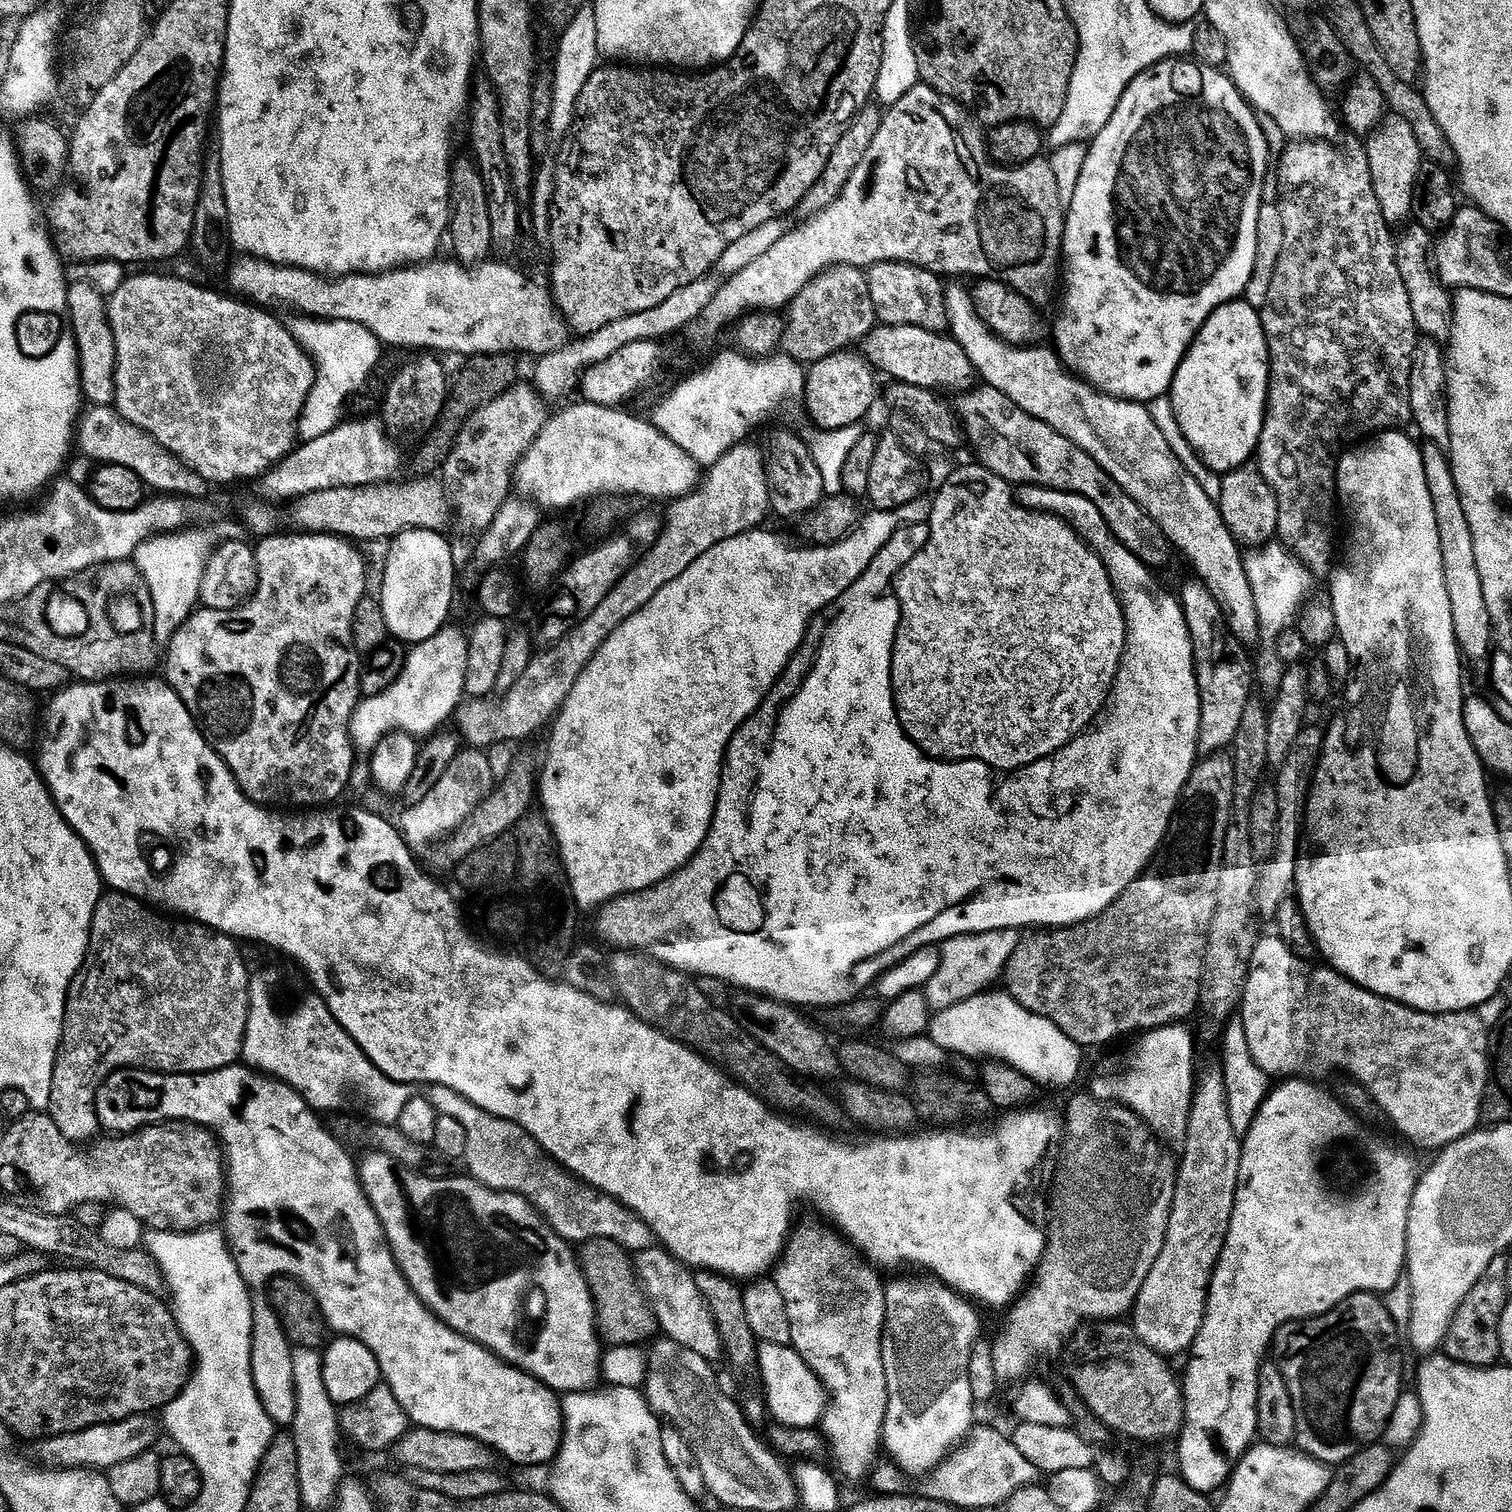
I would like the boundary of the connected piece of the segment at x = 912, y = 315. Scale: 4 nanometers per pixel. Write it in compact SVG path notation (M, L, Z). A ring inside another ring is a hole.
M882 262L881 264L873 264L871 268L867 269L866 272L867 280L869 284L869 290L870 290L870 298L873 299L874 304L874 310L876 311L876 319L879 321L880 324L897 324L898 326L922 326L922 330L930 330L931 332L944 332L945 329L947 329L948 326L948 315L945 312L945 306L944 306L944 293L945 293L945 287L940 283L942 283L941 277L937 275L935 272L927 272L925 268L915 268L912 264L899 264L898 262Z

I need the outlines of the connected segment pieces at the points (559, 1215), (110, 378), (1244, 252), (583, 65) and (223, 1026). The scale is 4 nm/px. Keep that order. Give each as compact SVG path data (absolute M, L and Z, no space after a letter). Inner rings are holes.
M431 1085L426 1095L436 1112L446 1118L455 1118L465 1128L466 1154L463 1163L468 1164L467 1171L479 1184L526 1198L563 1240L613 1240L630 1254L645 1252L653 1247L650 1226L646 1226L638 1214L599 1188L591 1188L584 1181L577 1180L541 1150L536 1139L526 1134L522 1126L474 1106L474 1102L462 1098L462 1094L454 1094L450 1086Z
M80 278L68 285L67 319L72 319L76 339L74 356L80 359L80 388L89 405L107 408L116 403L116 339L108 317L108 300L93 284Z
M1173 58L1173 59L1171 59L1171 60L1163 60L1163 62L1162 62L1162 63L1160 63L1160 64L1154 64L1154 65L1152 65L1152 67L1151 67L1151 68L1147 68L1147 70L1145 70L1145 72L1143 72L1143 73L1142 73L1142 74L1138 74L1138 78L1134 78L1134 82L1130 82L1130 86L1129 86L1129 87L1128 87L1128 89L1126 89L1126 90L1125 90L1125 91L1124 91L1124 93L1123 93L1123 94L1122 94L1122 98L1121 98L1121 99L1120 99L1120 101L1119 101L1119 102L1118 102L1118 106L1117 106L1117 107L1116 107L1116 109L1115 109L1115 110L1114 110L1114 114L1113 114L1113 115L1112 115L1112 117L1111 117L1111 118L1110 118L1110 122L1106 122L1106 126L1105 126L1105 128L1103 128L1103 130L1102 130L1102 134L1098 134L1098 135L1097 135L1097 136L1095 136L1095 137L1094 137L1094 139L1093 139L1093 140L1091 140L1091 141L1090 141L1090 143L1089 143L1089 144L1088 144L1088 145L1087 145L1087 149L1088 149L1088 153L1087 153L1087 154L1086 154L1086 162L1085 162L1085 163L1084 163L1084 165L1083 165L1083 166L1082 166L1082 174L1081 174L1081 175L1080 175L1080 177L1079 177L1079 178L1078 178L1078 186L1074 186L1074 198L1073 198L1073 199L1072 199L1072 201L1071 201L1071 202L1069 202L1069 203L1068 203L1068 204L1067 204L1067 206L1066 206L1066 215L1065 215L1065 217L1064 217L1064 246L1063 246L1063 249L1062 249L1062 264L1063 264L1063 267L1064 267L1064 268L1065 268L1065 269L1066 269L1066 272L1067 272L1067 268L1068 268L1068 297L1066 297L1066 298L1065 298L1065 300L1064 300L1064 304L1065 304L1065 306L1066 306L1066 307L1068 307L1068 316L1064 316L1064 317L1062 317L1062 318L1061 318L1061 320L1060 320L1060 321L1058 321L1058 322L1057 322L1057 324L1056 324L1056 344L1055 344L1055 343L1054 343L1054 351L1055 351L1055 353L1056 353L1056 355L1057 355L1057 356L1058 356L1058 357L1059 357L1059 359L1060 359L1060 362L1061 362L1061 364L1063 364L1063 365L1064 365L1064 367L1065 367L1065 368L1067 368L1067 369L1068 369L1068 371L1069 371L1069 372L1071 372L1071 373L1072 373L1072 375L1073 375L1073 376L1078 376L1078 377L1080 377L1080 379L1081 379L1081 380L1083 380L1083 381L1084 381L1084 383L1085 383L1085 384L1089 384L1089 386L1090 386L1090 387L1092 387L1092 388L1096 388L1096 389L1098 389L1098 391L1099 391L1099 392L1101 392L1101 393L1102 393L1102 394L1106 394L1106 395L1107 395L1107 396L1113 396L1113 397L1114 397L1114 398L1118 398L1118 399L1119 399L1119 400L1133 400L1133 402L1134 402L1134 403L1135 403L1135 404L1143 404L1143 405L1145 405L1145 406L1148 406L1148 405L1149 405L1149 404L1150 404L1150 403L1151 403L1151 401L1152 401L1152 400L1154 400L1154 399L1158 399L1158 398L1159 398L1159 397L1160 397L1160 396L1168 396L1168 395L1169 395L1169 393L1171 393L1171 390L1172 390L1172 383L1173 383L1173 382L1174 382L1174 374L1175 374L1175 373L1176 373L1176 371L1177 371L1177 370L1178 370L1178 366L1179 366L1179 365L1180 365L1180 363L1181 363L1181 362L1182 362L1182 358L1183 358L1183 357L1184 357L1184 356L1185 356L1185 355L1186 355L1186 353L1188 353L1188 348L1189 348L1189 347L1190 347L1190 346L1191 346L1191 344L1192 344L1192 340L1193 340L1193 339L1194 339L1194 337L1195 337L1195 336L1197 336L1197 334L1198 334L1198 333L1199 333L1199 332L1200 332L1200 328L1201 328L1201 327L1202 327L1202 325L1204 325L1204 323L1205 323L1205 322L1207 322L1207 320L1208 320L1208 319L1209 319L1209 318L1210 318L1210 314L1214 314L1214 310L1218 310L1218 306L1222 306L1222 305L1223 305L1223 304L1228 304L1228 303L1230 303L1230 302L1231 302L1231 301L1232 301L1232 300L1238 300L1238 299L1241 299L1241 297L1243 297L1243 296L1244 296L1244 295L1245 295L1245 293L1244 293L1244 291L1246 291L1246 290L1247 290L1247 288L1248 288L1248 287L1250 287L1250 286L1251 286L1251 284L1252 284L1252 275L1254 275L1254 274L1255 274L1255 272L1256 272L1256 255L1258 255L1258 254L1259 254L1259 252L1260 252L1260 212L1259 212L1259 210L1258 210L1258 209L1256 209L1256 208L1260 208L1260 207L1262 207L1262 206L1263 206L1263 204L1264 204L1264 179L1266 179L1266 178L1267 178L1267 176L1268 176L1268 179L1269 179L1269 176L1270 176L1270 168L1269 168L1269 172L1268 172L1268 136L1267 136L1267 134L1266 134L1266 133L1264 133L1264 128L1263 128L1263 126L1262 126L1262 125L1260 125L1260 123L1262 123L1262 120L1261 120L1261 117L1260 117L1260 116L1259 116L1259 115L1258 115L1258 113L1257 113L1257 111L1256 111L1256 109L1255 109L1255 108L1253 108L1253 107L1252 107L1252 105L1251 105L1251 104L1249 104L1249 103L1248 103L1248 100L1247 100L1247 98L1245 98L1245 96L1243 96L1243 94L1242 94L1242 93L1241 93L1241 92L1240 92L1240 91L1239 91L1239 90L1238 90L1238 86L1237 86L1237 85L1236 85L1236 83L1234 83L1234 81L1233 81L1233 80L1232 80L1232 78L1231 78L1231 76L1229 76L1229 75L1228 75L1228 73L1227 73L1227 71L1224 71L1224 70L1221 70L1221 69L1220 69L1220 72L1219 72L1219 70L1218 70L1218 69L1216 69L1216 68L1211 68L1211 66L1210 66L1210 65L1208 65L1208 64L1204 64L1204 65L1200 65L1200 64L1195 64L1195 62L1194 62L1194 61L1192 61L1192 58ZM1251 176L1252 176L1252 204L1253 204L1253 206L1254 206L1254 207L1256 207L1256 208L1244 208L1244 191L1246 191L1246 190L1247 190L1247 188L1248 188L1248 179L1250 179L1250 178L1251 178Z
M585 6L578 10L574 22L559 33L560 45L556 48L556 69L552 72L552 113L548 124L559 138L571 133L572 124L576 121L576 103L582 94L582 86L592 77L598 67L598 22L595 7Z
M105 891L101 895L92 919L92 933L88 943L88 957L84 967L74 978L68 991L66 1002L66 1018L64 1019L64 1037L60 1043L60 1053L54 1066L54 1082L50 1090L50 1115L53 1122L74 1142L92 1140L98 1133L96 1119L96 1091L104 1085L104 1080L112 1072L133 1066L151 1066L153 1069L169 1074L195 1074L197 1072L213 1072L229 1068L242 1057L242 1046L246 1034L246 1020L250 1014L250 986L252 976L248 972L248 964L240 953L241 945L233 937L224 932L216 932L205 924L195 923L187 918L169 918L159 911L153 910L142 900L135 900L121 892Z

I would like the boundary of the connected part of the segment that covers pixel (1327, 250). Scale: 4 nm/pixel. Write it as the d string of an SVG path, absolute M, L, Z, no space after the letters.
M1348 138L1341 152L1336 150L1329 140L1300 140L1289 144L1292 145L1280 156L1280 169L1277 172L1275 169L1274 172L1274 180L1276 176L1277 182L1280 183L1276 192L1280 195L1280 232L1284 237L1280 240L1280 257L1276 260L1276 269L1272 272L1268 293L1264 296L1264 308L1262 304L1259 309L1260 321L1268 343L1270 391L1268 408L1264 411L1262 438L1255 450L1254 460L1262 478L1266 478L1270 490L1274 490L1274 498L1278 502L1276 536L1279 543L1293 554L1305 554L1304 552L1328 552L1332 548L1332 528L1328 523L1332 520L1332 504L1334 508L1338 453L1355 445L1361 438L1371 437L1377 432L1404 430L1413 423L1411 400L1408 395L1411 390L1412 356L1418 351L1418 329L1414 322L1414 310L1410 310L1410 294L1406 294L1406 282L1402 282L1402 274L1398 274L1394 232L1382 215L1382 206L1378 206L1378 198L1374 194L1370 178L1368 153L1362 147L1361 141Z

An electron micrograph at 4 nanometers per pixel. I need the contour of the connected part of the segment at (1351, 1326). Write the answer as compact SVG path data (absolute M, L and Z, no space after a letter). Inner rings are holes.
M1359 1292L1350 1298L1346 1298L1334 1310L1330 1310L1321 1316L1313 1316L1310 1320L1301 1320L1295 1324L1282 1326L1276 1332L1276 1338L1272 1342L1271 1351L1276 1352L1274 1362L1280 1368L1282 1378L1286 1378L1286 1386L1290 1389L1290 1399L1294 1401L1296 1411L1296 1439L1295 1447L1299 1451L1312 1456L1316 1460L1321 1460L1329 1466L1339 1466L1345 1464L1361 1448L1366 1448L1370 1444L1375 1444L1383 1437L1384 1428L1388 1424L1390 1414L1394 1414L1394 1406L1398 1406L1398 1398L1401 1392L1405 1391L1404 1384L1404 1356L1400 1353L1400 1340L1402 1344L1402 1332L1396 1329L1396 1320L1388 1313L1388 1308L1383 1304L1379 1295L1370 1292Z

